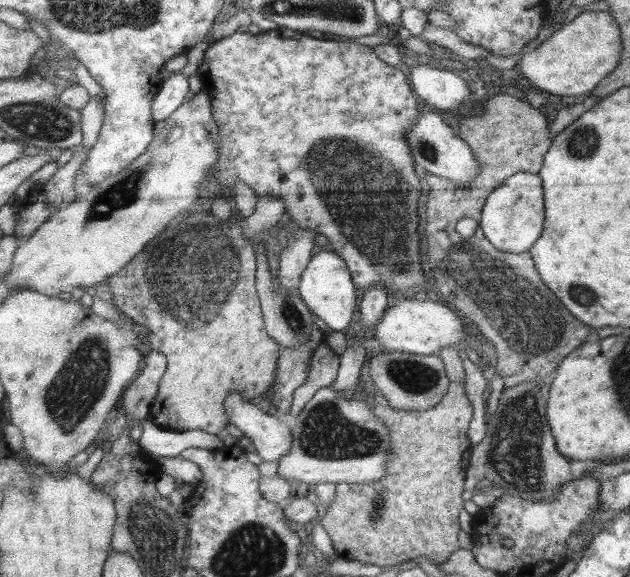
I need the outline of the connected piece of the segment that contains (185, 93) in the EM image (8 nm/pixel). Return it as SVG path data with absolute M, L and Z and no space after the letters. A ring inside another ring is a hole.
M176 73L163 80L152 101L153 122L166 120L190 96L188 75Z

